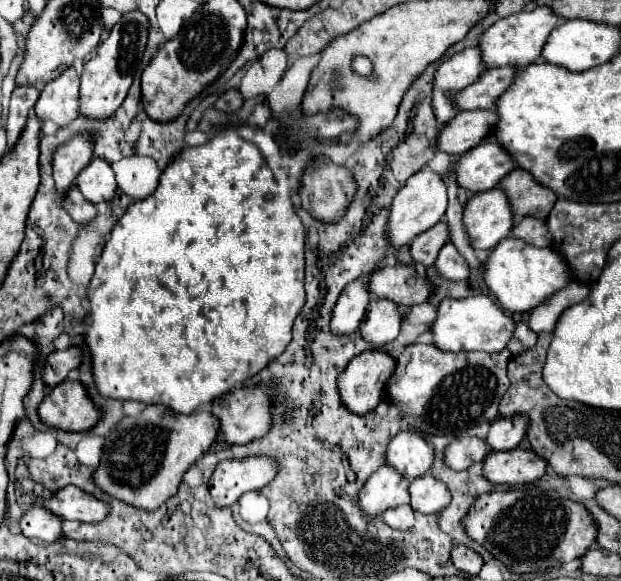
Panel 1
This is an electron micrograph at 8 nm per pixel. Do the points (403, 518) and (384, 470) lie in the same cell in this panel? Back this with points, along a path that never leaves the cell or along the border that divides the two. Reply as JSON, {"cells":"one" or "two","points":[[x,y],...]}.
{"cells":"two","points":[[382,516],[382,514],[387,509],[403,506],[404,504],[410,504]]}

